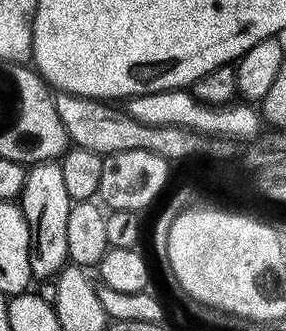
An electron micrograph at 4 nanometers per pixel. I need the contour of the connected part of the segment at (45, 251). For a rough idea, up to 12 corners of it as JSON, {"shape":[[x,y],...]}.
{"shape":[[58,161],[27,168],[20,204],[30,228],[31,278],[70,261]]}

